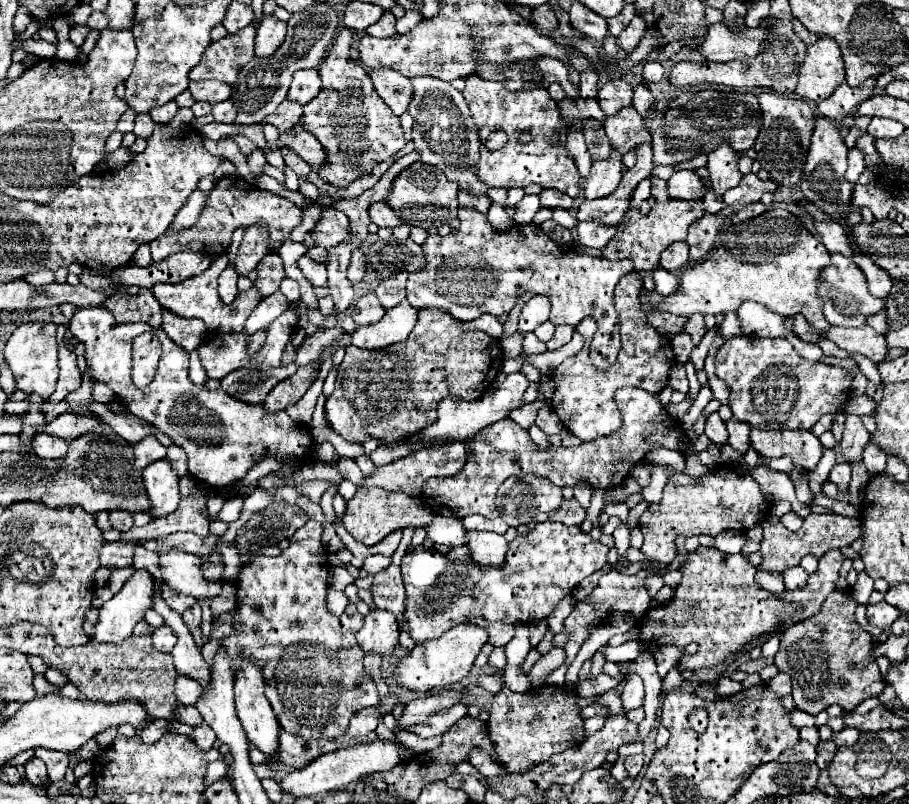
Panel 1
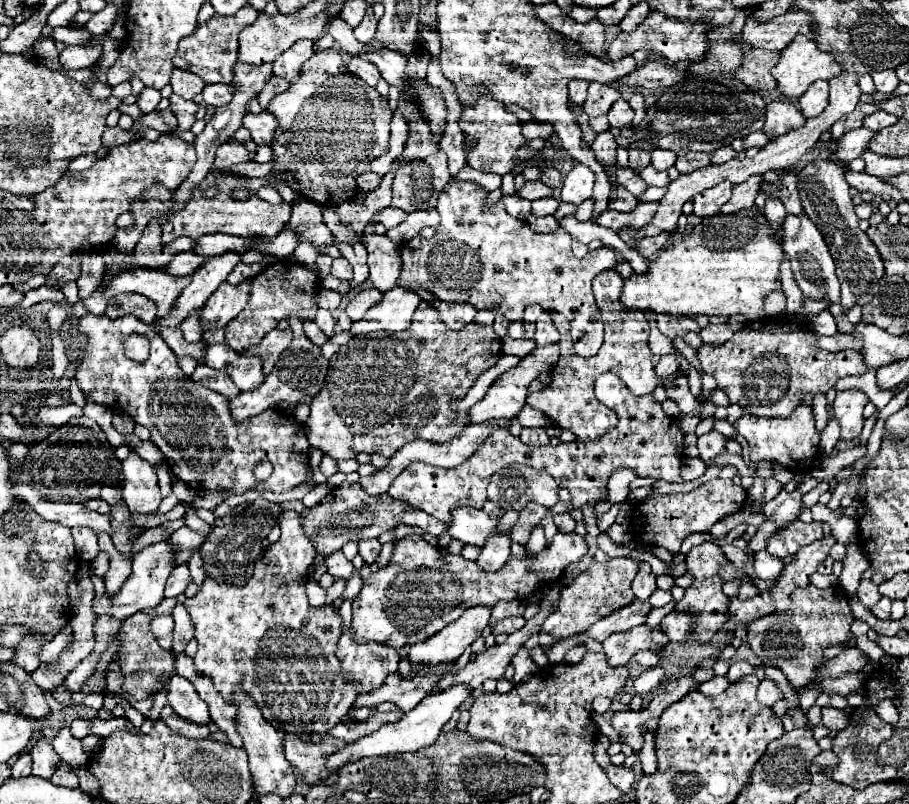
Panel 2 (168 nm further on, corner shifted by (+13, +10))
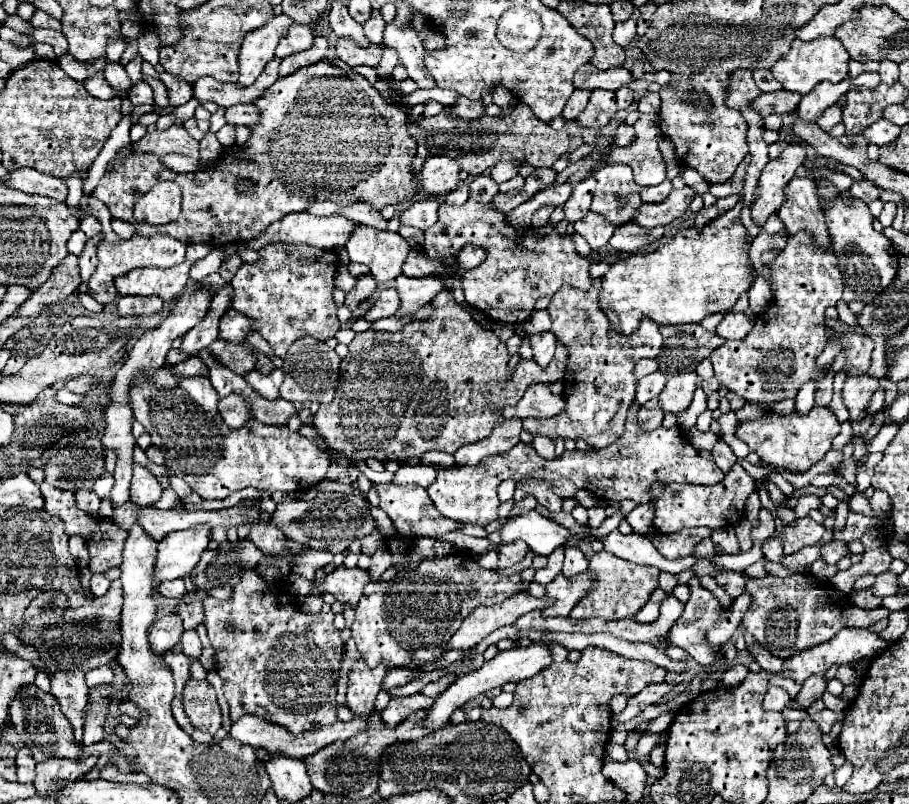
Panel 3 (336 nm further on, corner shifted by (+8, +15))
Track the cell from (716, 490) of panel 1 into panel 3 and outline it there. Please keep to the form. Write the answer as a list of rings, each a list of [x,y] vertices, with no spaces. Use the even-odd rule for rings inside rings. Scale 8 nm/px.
[[[733,465],[725,479],[715,485],[679,485],[669,483],[663,495],[655,501],[655,529],[661,533],[679,533],[685,527],[707,525],[711,529],[721,529],[735,525],[745,511],[745,501],[755,489],[755,479],[751,479],[741,465]]]

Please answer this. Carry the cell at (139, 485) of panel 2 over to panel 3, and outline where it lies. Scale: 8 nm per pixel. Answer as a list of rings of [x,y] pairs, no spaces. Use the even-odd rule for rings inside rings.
[[[133,465],[133,479],[131,479],[131,501],[135,505],[147,507],[153,505],[161,497],[163,489],[157,481],[157,477],[143,465]]]

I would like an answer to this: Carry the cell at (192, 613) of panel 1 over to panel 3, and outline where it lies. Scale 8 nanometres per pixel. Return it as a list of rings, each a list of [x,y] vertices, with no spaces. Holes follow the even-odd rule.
[[[193,629],[183,631],[181,647],[183,647],[183,653],[189,659],[199,659],[199,655],[201,655],[201,641],[199,641],[199,637],[197,637],[197,633]]]

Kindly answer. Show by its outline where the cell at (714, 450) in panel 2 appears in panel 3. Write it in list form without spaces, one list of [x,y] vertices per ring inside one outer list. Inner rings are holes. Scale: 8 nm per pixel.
[[[717,441],[715,443],[715,447],[711,449],[711,457],[713,457],[713,461],[717,463],[717,467],[723,471],[723,473],[727,473],[729,471],[729,467],[735,463],[735,453],[733,453],[733,449],[725,443],[725,441]]]

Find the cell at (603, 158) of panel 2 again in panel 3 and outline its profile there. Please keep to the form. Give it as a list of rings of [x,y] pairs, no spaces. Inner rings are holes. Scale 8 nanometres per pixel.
[[[605,163],[593,171],[597,181],[591,211],[601,213],[613,225],[623,225],[633,219],[639,199],[639,187],[633,181],[633,173],[625,163]]]

